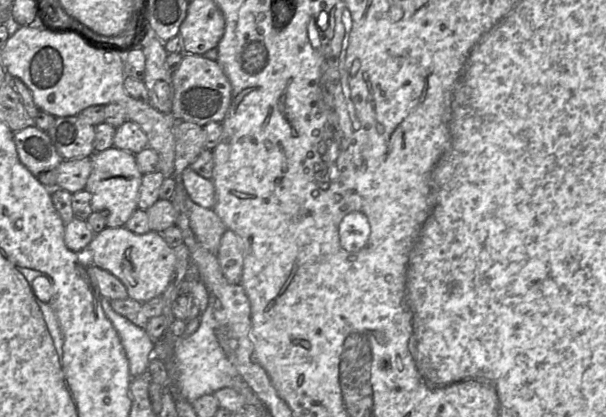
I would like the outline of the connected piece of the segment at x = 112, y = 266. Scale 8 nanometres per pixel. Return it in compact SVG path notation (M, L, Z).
M108 227L96 233L86 249L89 263L117 277L126 287L128 297L144 303L161 296L169 284L176 265L176 255L162 235L150 230L136 234L126 227Z

